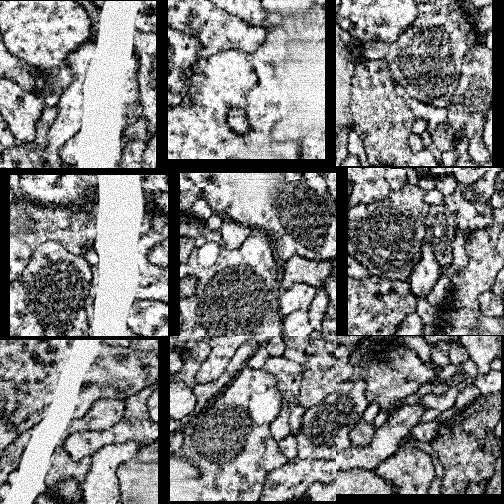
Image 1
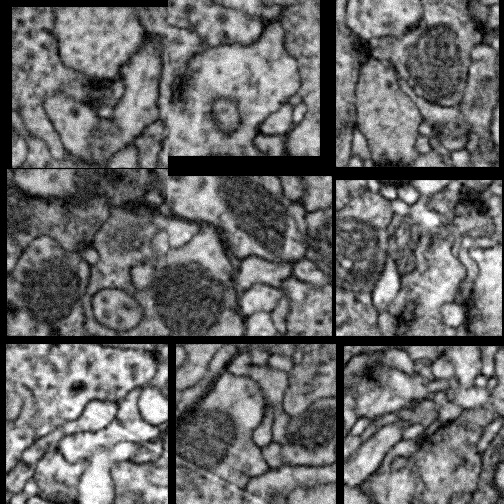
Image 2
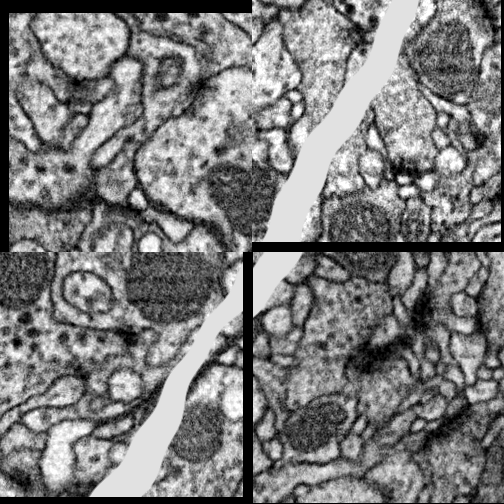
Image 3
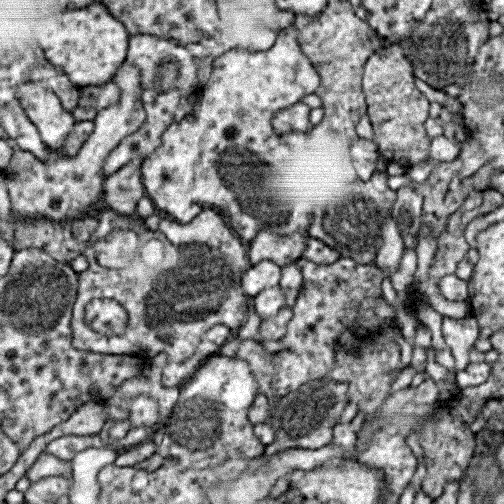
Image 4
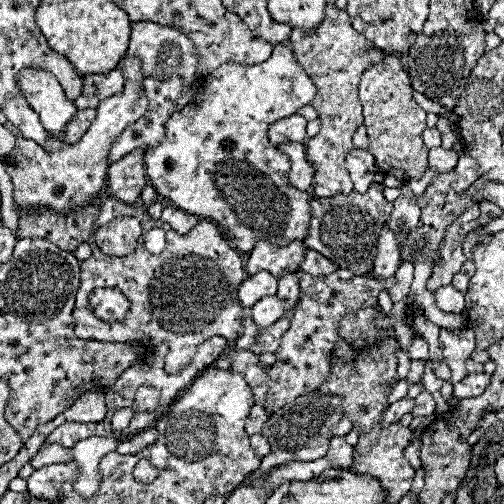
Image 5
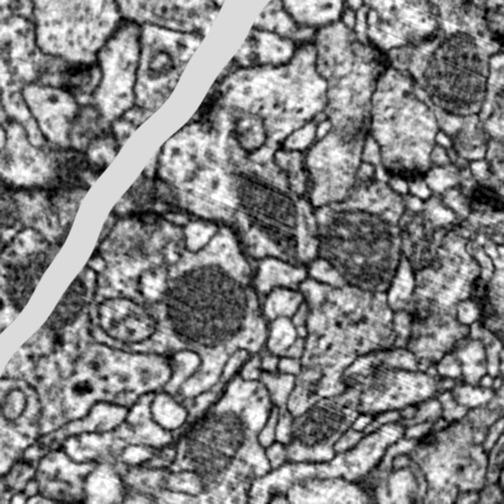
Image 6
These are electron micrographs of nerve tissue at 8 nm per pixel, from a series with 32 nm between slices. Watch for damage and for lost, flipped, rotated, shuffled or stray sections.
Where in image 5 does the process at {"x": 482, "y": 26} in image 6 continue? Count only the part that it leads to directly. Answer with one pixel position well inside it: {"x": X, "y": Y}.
{"x": 454, "y": 40}

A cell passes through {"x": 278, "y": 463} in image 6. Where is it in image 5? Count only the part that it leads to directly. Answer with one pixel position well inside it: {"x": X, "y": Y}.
{"x": 260, "y": 445}

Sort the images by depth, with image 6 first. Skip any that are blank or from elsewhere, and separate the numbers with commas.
6, 2, 1, 3, 4, 5

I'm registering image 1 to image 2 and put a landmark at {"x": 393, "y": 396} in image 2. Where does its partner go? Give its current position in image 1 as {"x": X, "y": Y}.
{"x": 408, "y": 381}

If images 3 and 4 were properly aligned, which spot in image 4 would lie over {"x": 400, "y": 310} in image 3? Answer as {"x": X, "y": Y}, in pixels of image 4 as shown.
{"x": 390, "y": 293}

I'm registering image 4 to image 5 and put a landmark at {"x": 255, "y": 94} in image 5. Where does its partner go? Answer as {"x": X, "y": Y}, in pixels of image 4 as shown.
{"x": 258, "y": 82}

